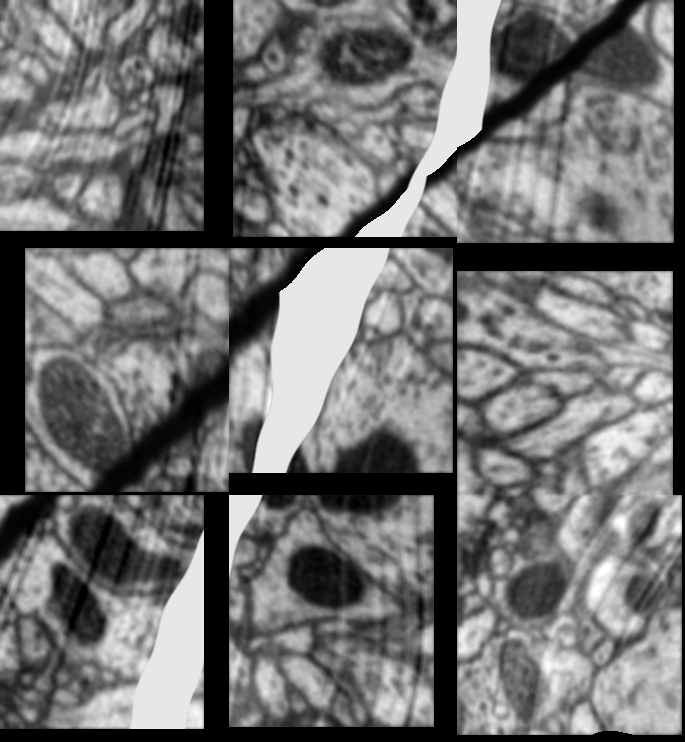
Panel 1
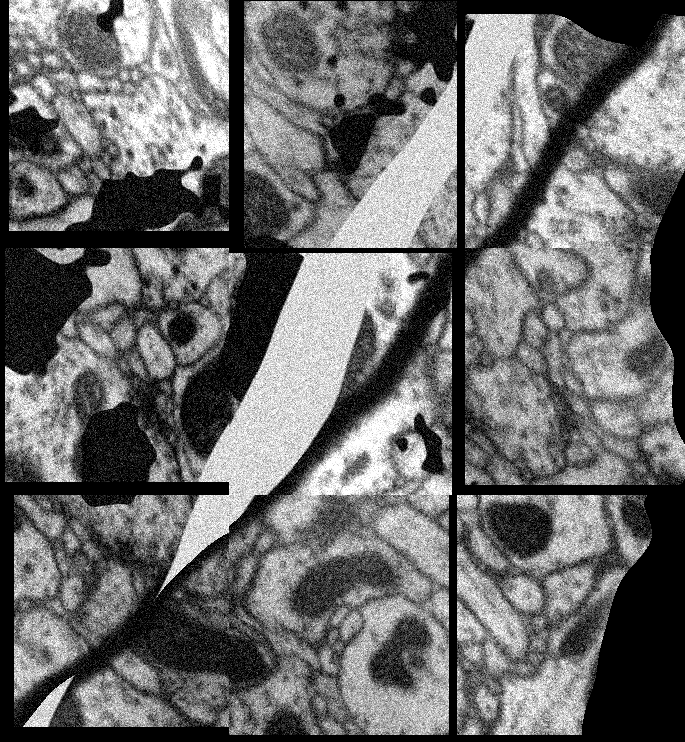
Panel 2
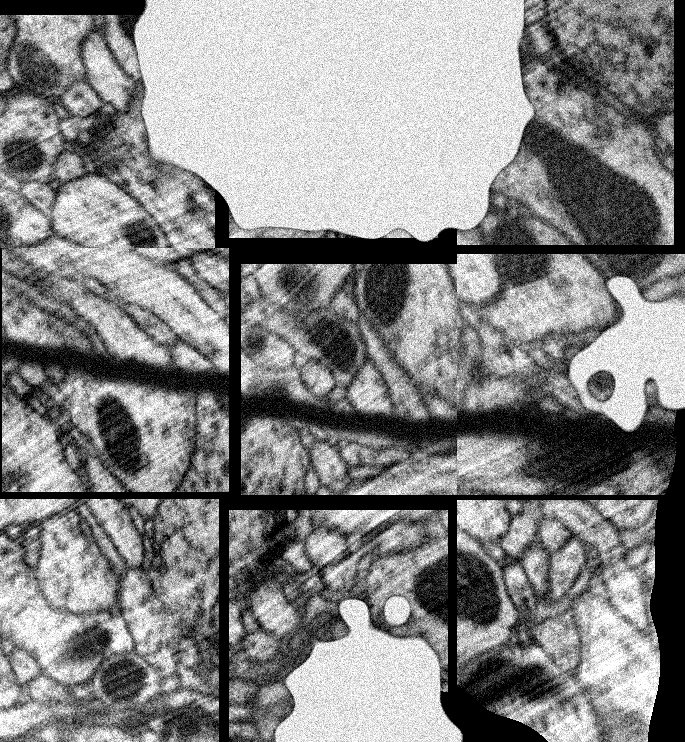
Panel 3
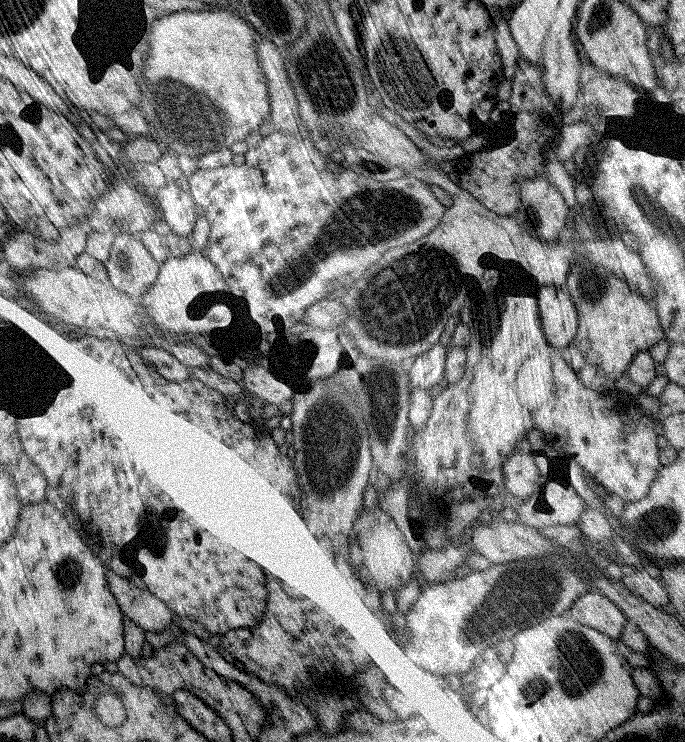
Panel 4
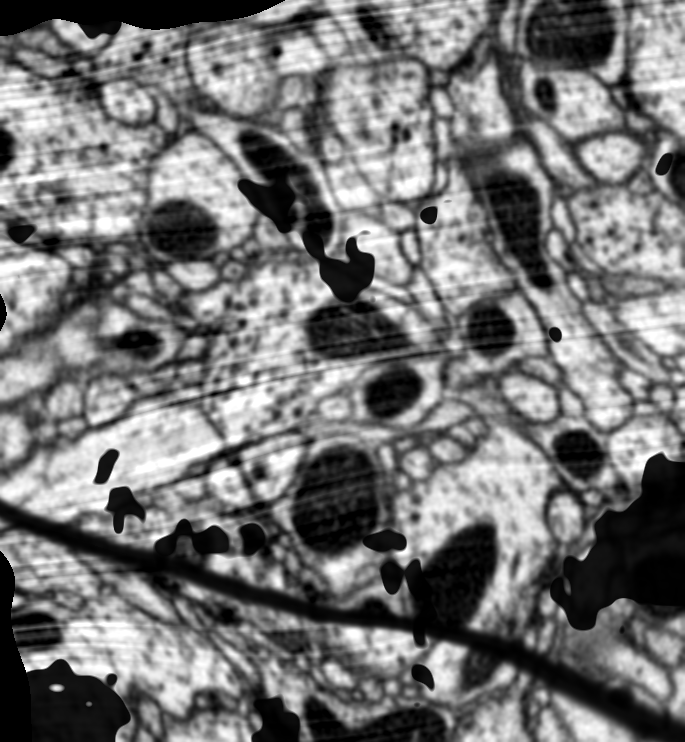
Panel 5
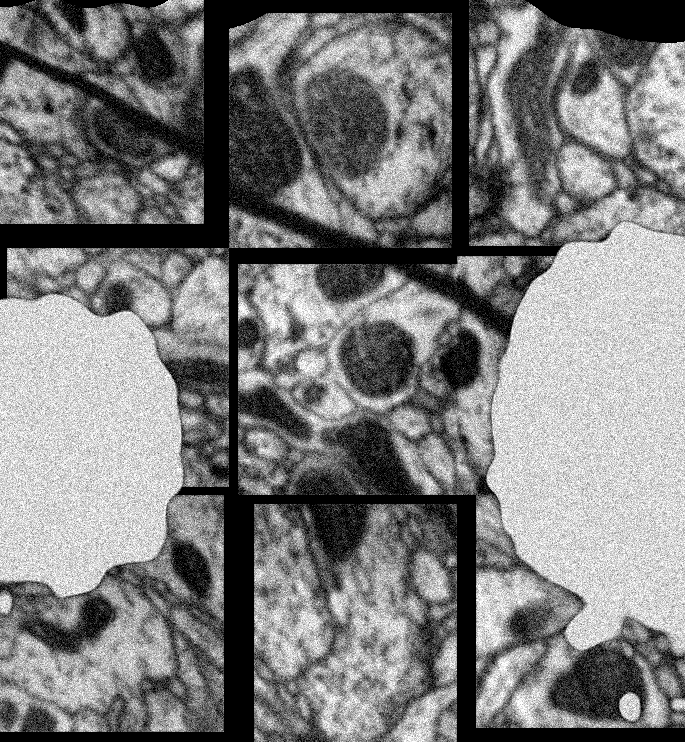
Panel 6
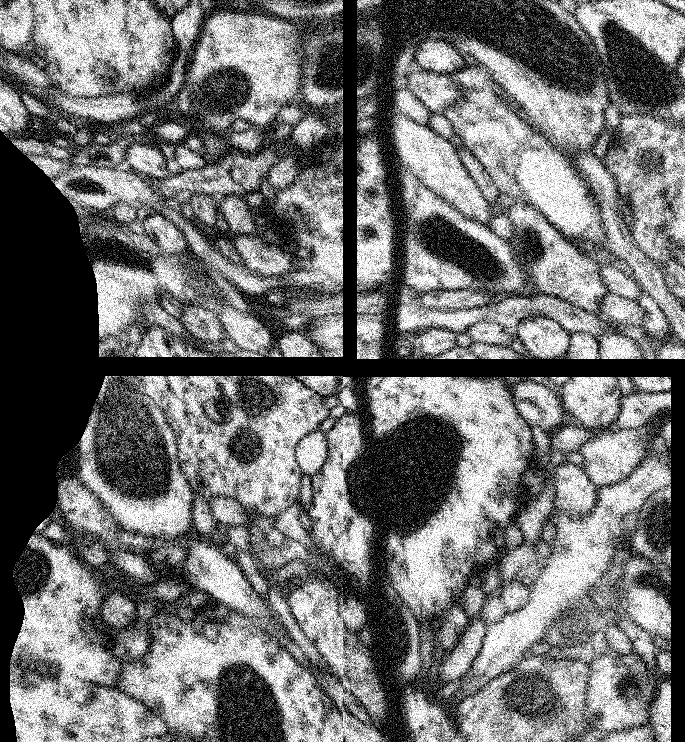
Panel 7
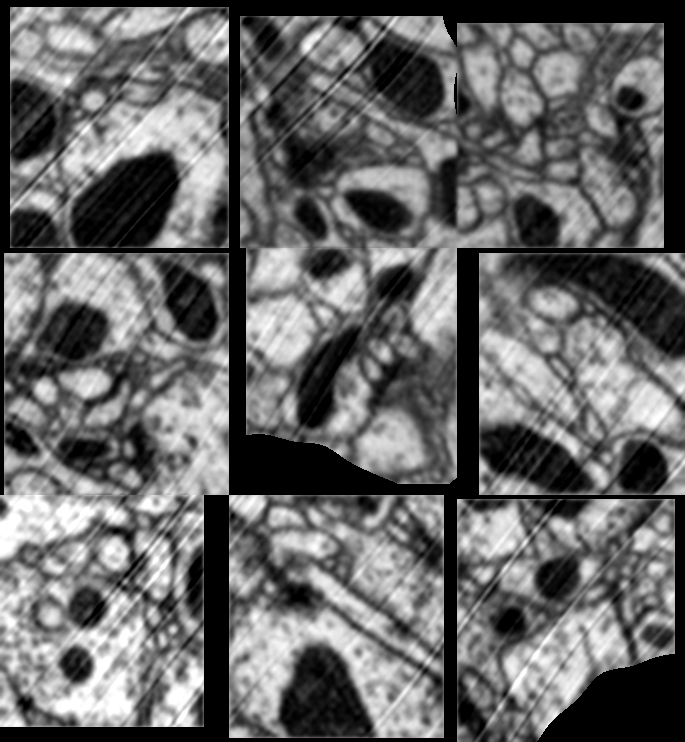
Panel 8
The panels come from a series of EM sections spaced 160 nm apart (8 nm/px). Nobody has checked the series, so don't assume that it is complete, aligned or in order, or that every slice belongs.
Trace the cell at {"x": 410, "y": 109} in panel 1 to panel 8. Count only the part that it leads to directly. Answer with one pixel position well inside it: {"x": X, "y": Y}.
{"x": 553, "y": 303}

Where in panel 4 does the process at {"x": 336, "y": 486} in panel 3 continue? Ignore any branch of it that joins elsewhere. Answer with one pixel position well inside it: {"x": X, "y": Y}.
{"x": 377, "y": 549}

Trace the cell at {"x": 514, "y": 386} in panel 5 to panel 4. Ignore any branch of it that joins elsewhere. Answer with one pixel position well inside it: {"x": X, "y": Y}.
{"x": 558, "y": 319}

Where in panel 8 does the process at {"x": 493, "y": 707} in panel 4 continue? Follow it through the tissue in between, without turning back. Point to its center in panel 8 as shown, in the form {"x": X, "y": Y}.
{"x": 282, "y": 328}

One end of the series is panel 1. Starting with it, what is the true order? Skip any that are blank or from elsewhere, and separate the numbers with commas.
1, 7, 8, 5, 2, 4, 6, 3

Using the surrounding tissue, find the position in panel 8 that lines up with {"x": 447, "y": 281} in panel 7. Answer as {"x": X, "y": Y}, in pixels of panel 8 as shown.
{"x": 93, "y": 24}

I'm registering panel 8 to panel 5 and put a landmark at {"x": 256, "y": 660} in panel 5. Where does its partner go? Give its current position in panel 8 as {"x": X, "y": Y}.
{"x": 351, "y": 543}

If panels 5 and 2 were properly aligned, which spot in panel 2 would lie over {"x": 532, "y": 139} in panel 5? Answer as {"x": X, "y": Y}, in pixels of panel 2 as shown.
{"x": 527, "y": 142}

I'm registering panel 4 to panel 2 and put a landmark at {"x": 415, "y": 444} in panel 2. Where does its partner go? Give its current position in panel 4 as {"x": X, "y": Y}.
{"x": 523, "y": 458}

